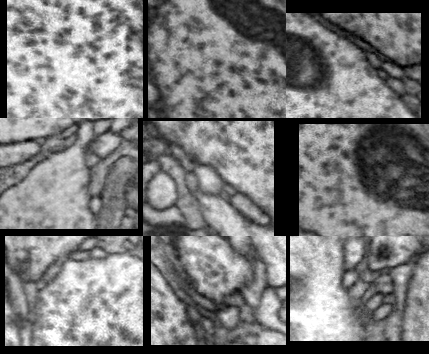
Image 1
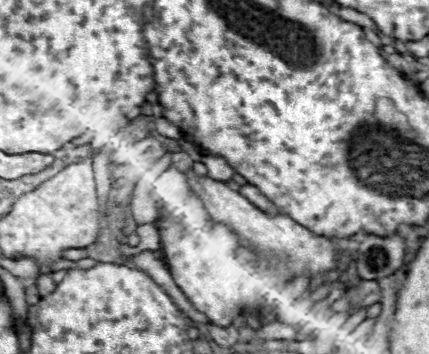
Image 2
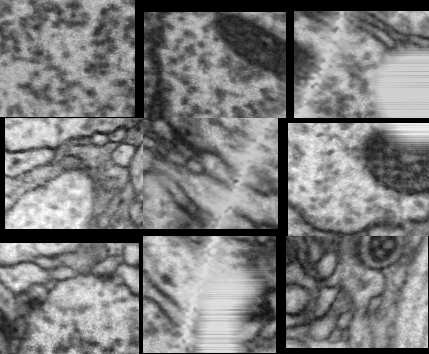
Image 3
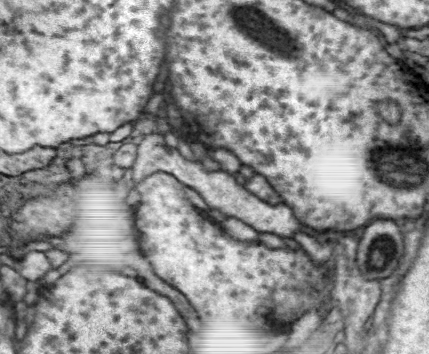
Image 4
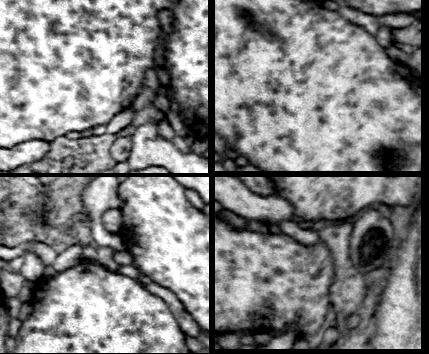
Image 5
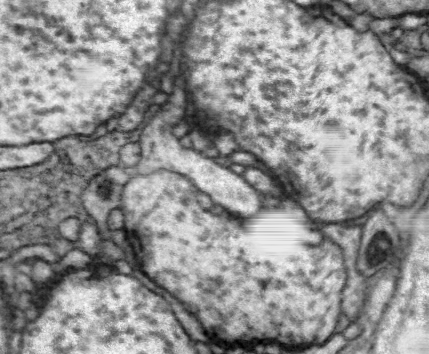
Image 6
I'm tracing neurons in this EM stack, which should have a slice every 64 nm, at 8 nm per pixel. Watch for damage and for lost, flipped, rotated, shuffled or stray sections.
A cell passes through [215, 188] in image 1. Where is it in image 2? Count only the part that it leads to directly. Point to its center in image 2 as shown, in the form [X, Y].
[218, 168]

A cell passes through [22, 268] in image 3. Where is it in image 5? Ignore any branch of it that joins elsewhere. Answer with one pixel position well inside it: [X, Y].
[33, 270]

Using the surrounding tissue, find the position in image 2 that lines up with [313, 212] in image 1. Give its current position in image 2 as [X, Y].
[296, 203]

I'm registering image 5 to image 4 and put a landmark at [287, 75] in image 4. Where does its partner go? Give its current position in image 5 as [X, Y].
[278, 68]

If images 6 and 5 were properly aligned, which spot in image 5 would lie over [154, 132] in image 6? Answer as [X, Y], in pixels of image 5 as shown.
[147, 128]

